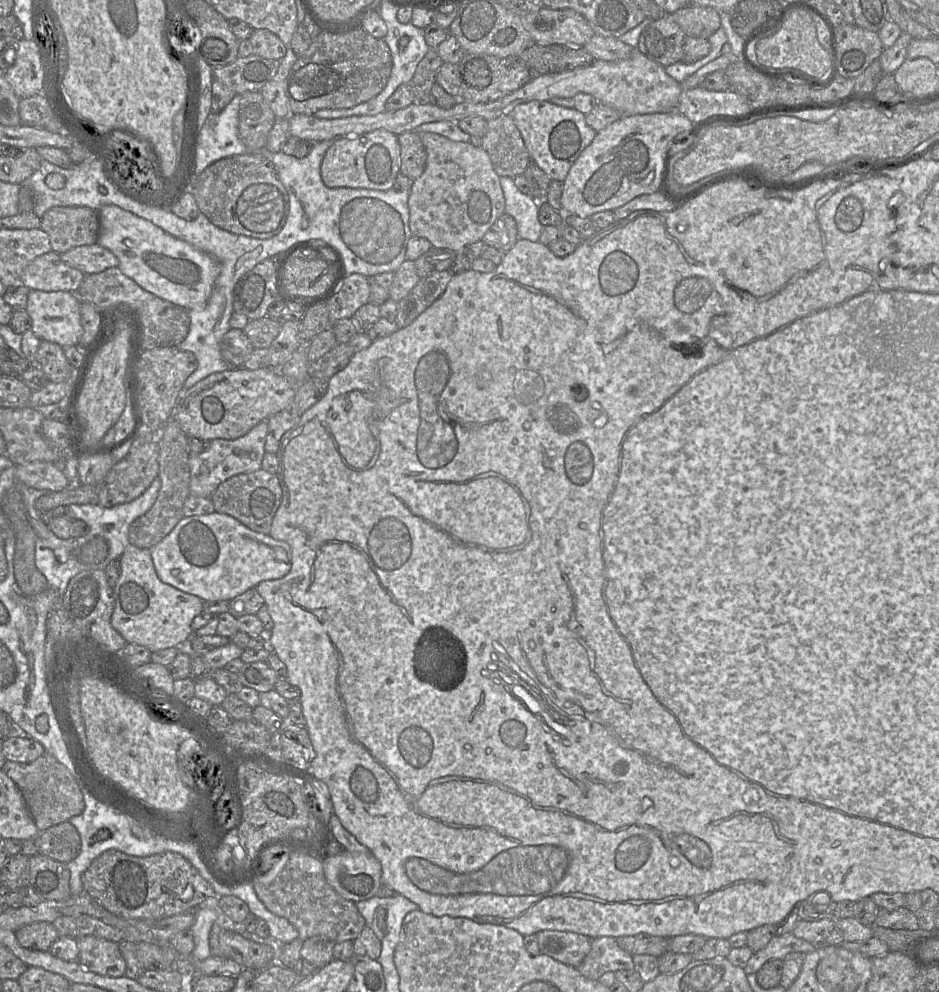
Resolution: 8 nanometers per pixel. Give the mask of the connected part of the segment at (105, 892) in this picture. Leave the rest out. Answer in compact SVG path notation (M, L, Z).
M110 849L92 861L81 880L85 893L96 903L124 919L162 919L194 912L207 898L216 895L199 871L176 852L138 857Z

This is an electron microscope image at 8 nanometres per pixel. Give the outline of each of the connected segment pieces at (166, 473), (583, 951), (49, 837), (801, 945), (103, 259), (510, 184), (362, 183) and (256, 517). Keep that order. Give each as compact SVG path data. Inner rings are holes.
M170 418L156 436L159 446L159 475L161 487L153 506L143 515L136 518L129 527L129 543L141 548L150 549L167 536L184 517L183 505L190 495L190 467L187 435L178 422Z
M555 930L536 935L542 954L573 967L578 967L591 949L591 939L585 935Z
M65 821L39 833L40 853L56 861L68 863L80 852L80 837L75 827Z
M792 933L775 935L770 942L758 952L752 954L747 962L744 971L748 974L756 974L761 967L769 960L783 960L792 952L809 953L819 945L812 944L804 939L795 937Z
M98 243L74 247L60 256L67 265L84 274L99 273L119 266L118 258Z
M500 177L505 199L505 213L515 219L520 239L537 242L543 228L538 219L539 202L529 194L522 193L515 185L513 178Z
M384 129L357 136L343 136L332 141L321 164L321 179L325 186L335 188L363 188L389 190L400 173L398 137Z
M263 468L235 475L222 482L211 496L215 512L230 515L249 529L269 534L273 518L282 500L282 488L276 473Z

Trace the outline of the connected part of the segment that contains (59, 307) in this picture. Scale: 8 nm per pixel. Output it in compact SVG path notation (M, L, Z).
M30 290L25 310L32 321L30 330L41 341L56 343L61 347L78 346L83 335L83 327L81 324L80 299L76 293Z

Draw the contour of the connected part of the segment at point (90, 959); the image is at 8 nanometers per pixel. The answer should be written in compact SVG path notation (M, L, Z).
M93 935L75 939L79 948L78 962L83 967L101 976L125 975L126 962L120 952L119 943Z

